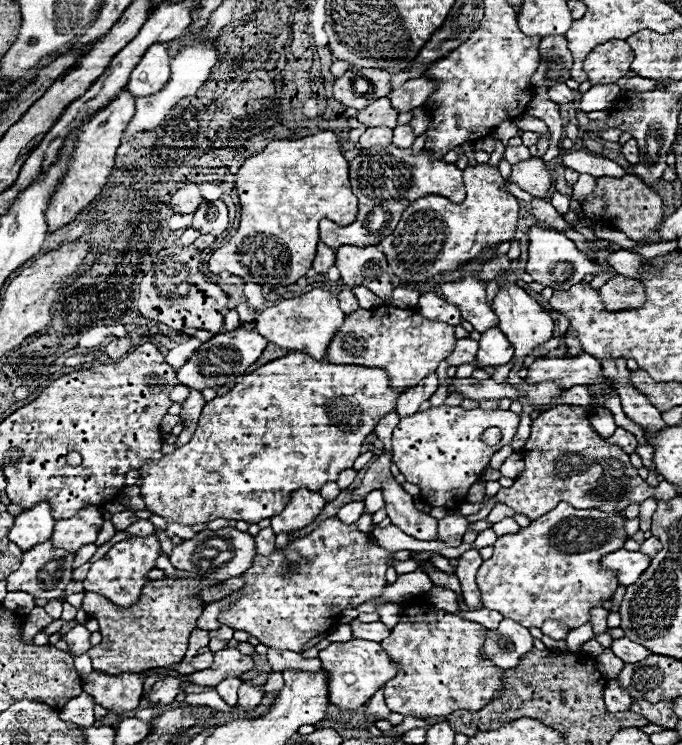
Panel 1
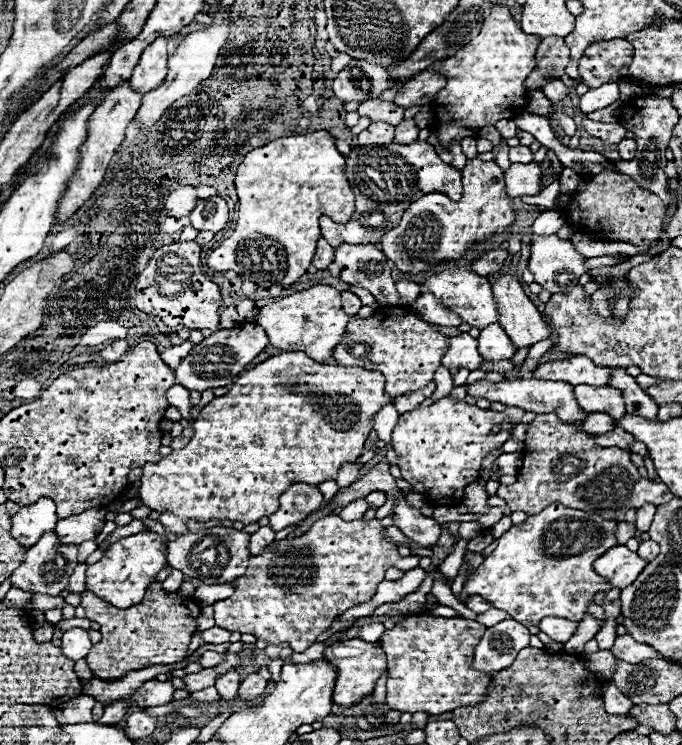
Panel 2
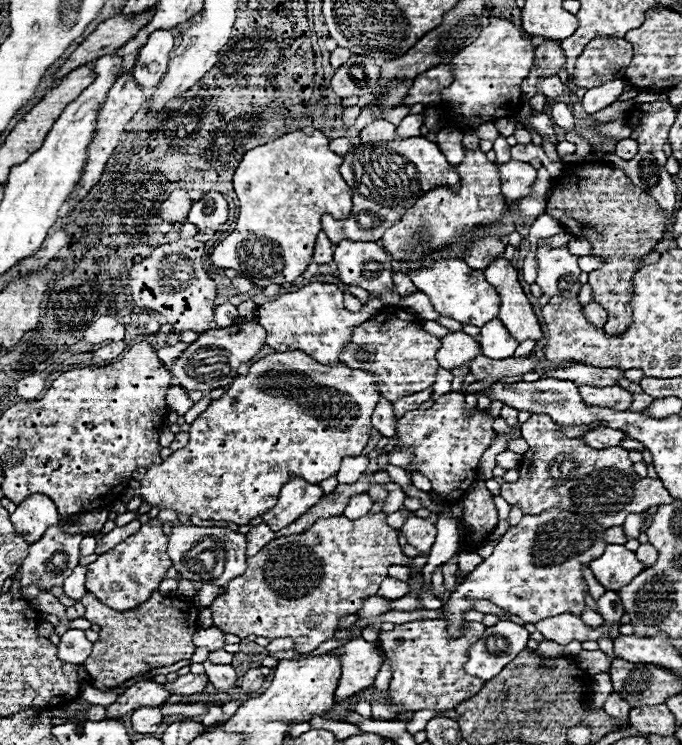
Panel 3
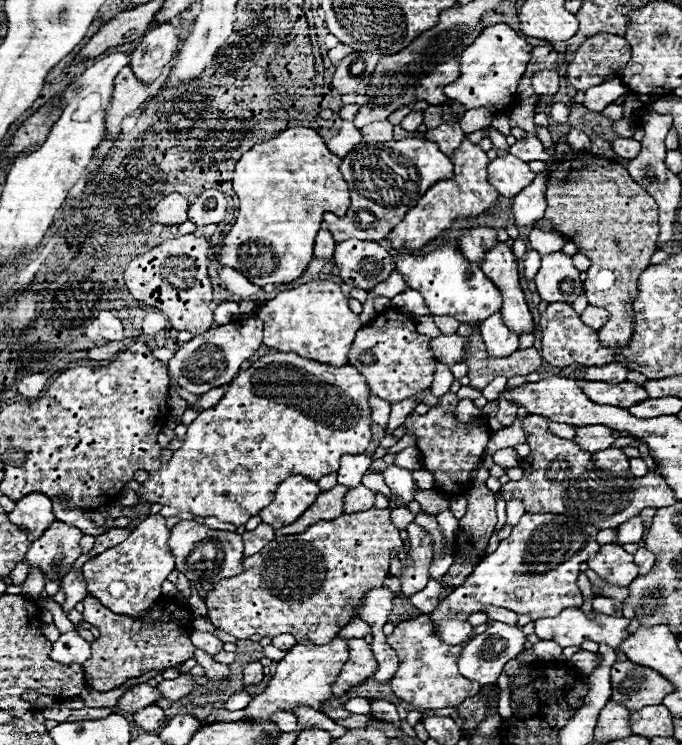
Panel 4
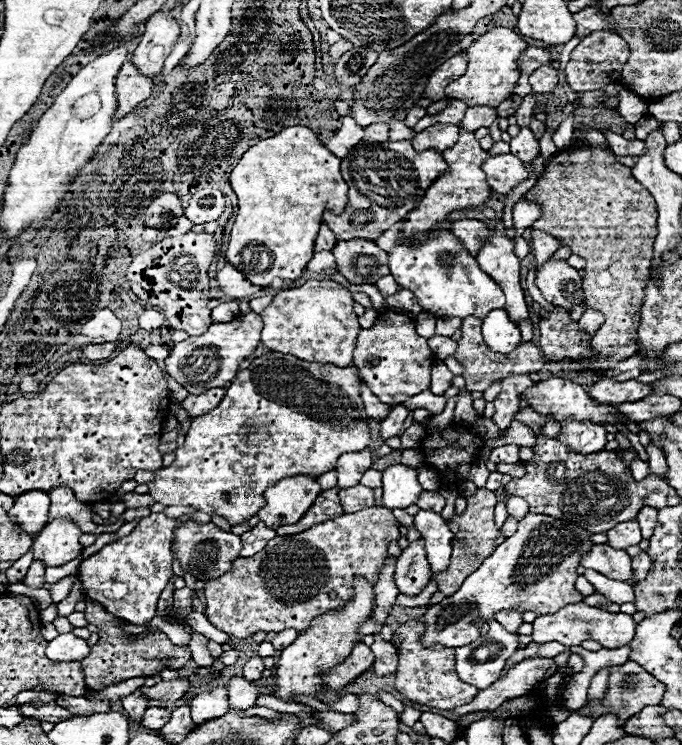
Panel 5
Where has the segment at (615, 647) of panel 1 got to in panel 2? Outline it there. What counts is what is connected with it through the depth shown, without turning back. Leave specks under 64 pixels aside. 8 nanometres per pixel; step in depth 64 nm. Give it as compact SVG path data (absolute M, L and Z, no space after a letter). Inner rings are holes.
M630 634L618 636L614 646L612 646L612 654L618 660L626 660L626 662L634 662L634 660L650 660L650 658L664 658L660 652L656 652L650 644L642 644L636 642Z

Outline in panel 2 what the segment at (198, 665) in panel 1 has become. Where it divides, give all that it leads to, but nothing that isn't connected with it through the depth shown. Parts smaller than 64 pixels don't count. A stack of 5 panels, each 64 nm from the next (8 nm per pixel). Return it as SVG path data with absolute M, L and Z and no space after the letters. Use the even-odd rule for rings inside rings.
M212 650L212 652L206 652L198 662L200 662L204 668L214 668L214 666L218 666L222 660L224 660L224 654Z

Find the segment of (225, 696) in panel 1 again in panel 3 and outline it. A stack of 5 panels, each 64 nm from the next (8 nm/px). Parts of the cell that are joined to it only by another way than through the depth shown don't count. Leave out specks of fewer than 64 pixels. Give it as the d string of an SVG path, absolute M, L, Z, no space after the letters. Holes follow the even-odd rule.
M204 660L202 666L206 668L206 676L208 676L212 686L216 686L218 690L234 688L236 672L234 672L234 668L230 664L212 664L210 660Z

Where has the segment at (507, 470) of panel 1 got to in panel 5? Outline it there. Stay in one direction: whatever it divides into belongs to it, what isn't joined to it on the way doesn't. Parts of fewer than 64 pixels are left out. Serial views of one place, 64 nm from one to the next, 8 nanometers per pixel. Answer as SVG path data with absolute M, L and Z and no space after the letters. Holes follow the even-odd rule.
M504 444L492 450L490 454L492 462L518 462L518 446L516 444Z

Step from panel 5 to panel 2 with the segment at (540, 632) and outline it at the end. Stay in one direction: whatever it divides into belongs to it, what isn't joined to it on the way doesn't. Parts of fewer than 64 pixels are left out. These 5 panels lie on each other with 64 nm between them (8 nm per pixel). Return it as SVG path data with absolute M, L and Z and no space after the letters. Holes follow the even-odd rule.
M548 616L544 620L540 620L538 624L540 632L548 634L552 640L556 642L568 642L572 638L572 634L576 632L578 628L578 622L572 622L568 618L554 618L554 616Z

